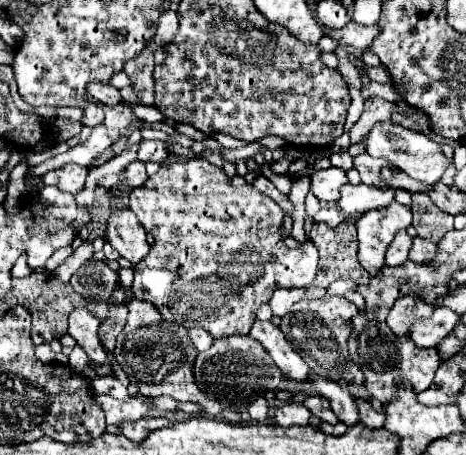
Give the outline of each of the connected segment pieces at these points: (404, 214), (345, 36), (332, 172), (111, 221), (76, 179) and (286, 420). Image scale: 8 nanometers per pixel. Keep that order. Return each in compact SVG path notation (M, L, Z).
M392 201L380 209L372 209L356 221L360 241L358 259L368 273L376 275L380 271L386 249L394 241L396 233L406 229L410 223L412 209L408 205L400 205L398 201Z
M350 21L348 27L342 27L342 29L333 30L326 26L323 26L324 33L338 40L340 45L349 45L350 47L356 47L360 51L366 51L366 45L370 45L370 41L378 35L378 27L372 25L372 27L362 27L354 21Z
M328 167L328 169L322 169L322 171L316 171L312 177L310 177L310 191L320 199L320 201L326 201L326 203L336 203L338 201L338 193L340 193L340 187L348 183L348 177L346 177L346 171L338 169L338 167Z
M126 205L112 207L106 221L106 239L120 253L120 257L128 259L132 265L136 265L150 249L146 231Z
M64 165L60 169L48 171L42 177L42 181L44 181L44 185L56 185L64 193L78 193L84 187L86 177L88 177L88 167Z
M286 401L282 405L276 407L274 411L274 419L278 425L282 427L290 427L290 425L308 425L308 419L310 419L310 411L302 405L302 403L296 403L296 401Z

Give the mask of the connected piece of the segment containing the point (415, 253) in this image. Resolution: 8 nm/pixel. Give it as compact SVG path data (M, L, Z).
M416 237L412 247L410 247L410 257L408 259L414 261L414 263L428 263L436 255L438 255L438 245L436 243L428 243L428 241Z

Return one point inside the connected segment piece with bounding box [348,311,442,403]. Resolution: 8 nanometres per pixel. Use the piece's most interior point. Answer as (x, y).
(386, 361)

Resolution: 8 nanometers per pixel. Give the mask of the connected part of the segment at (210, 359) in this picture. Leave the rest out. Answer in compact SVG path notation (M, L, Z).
M222 337L216 339L208 351L198 353L194 361L194 377L208 399L218 401L222 409L242 413L264 393L264 385L272 385L274 363L266 349L252 337Z

